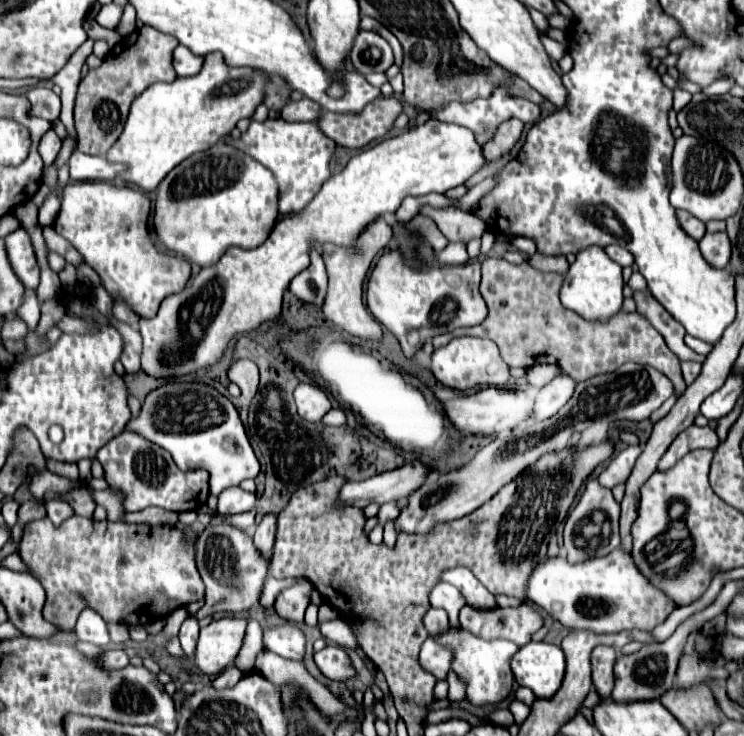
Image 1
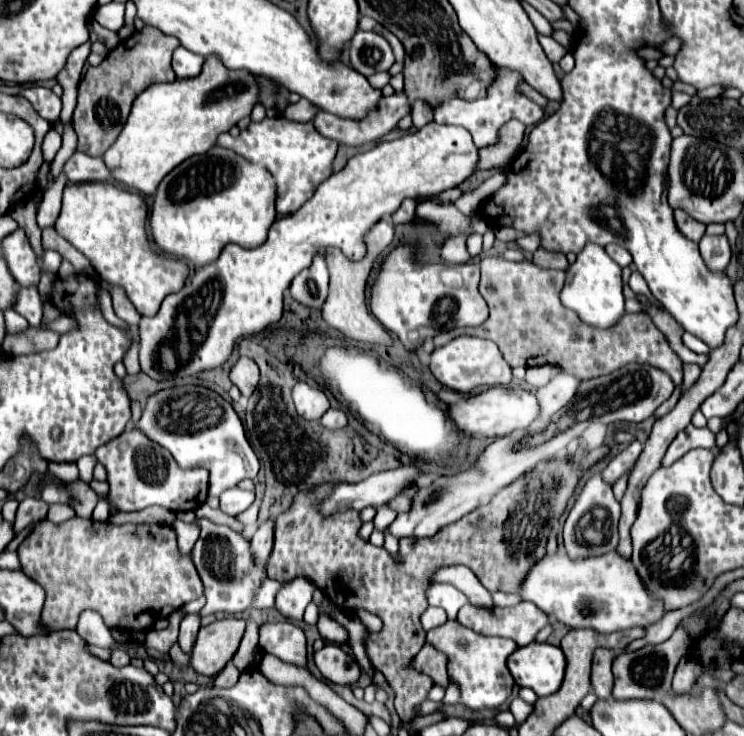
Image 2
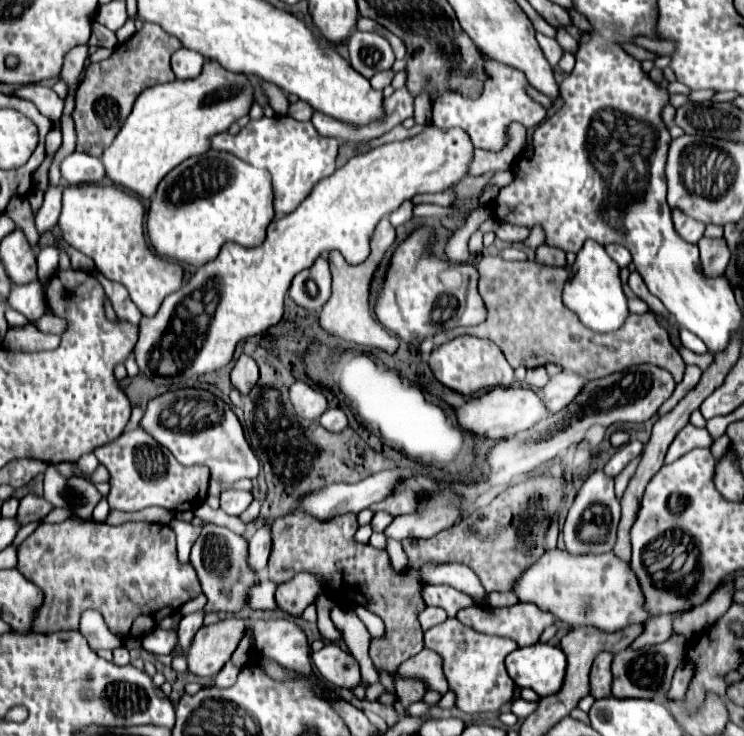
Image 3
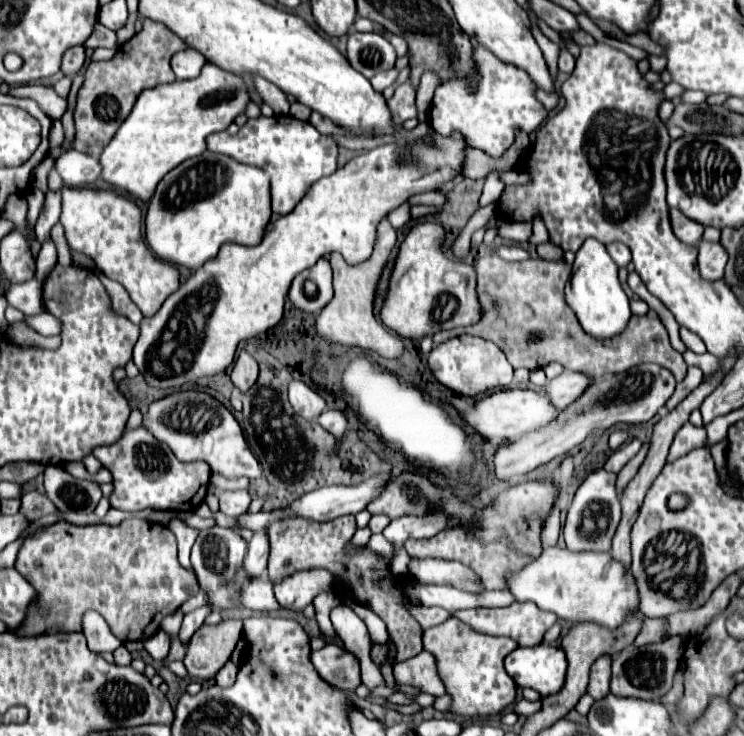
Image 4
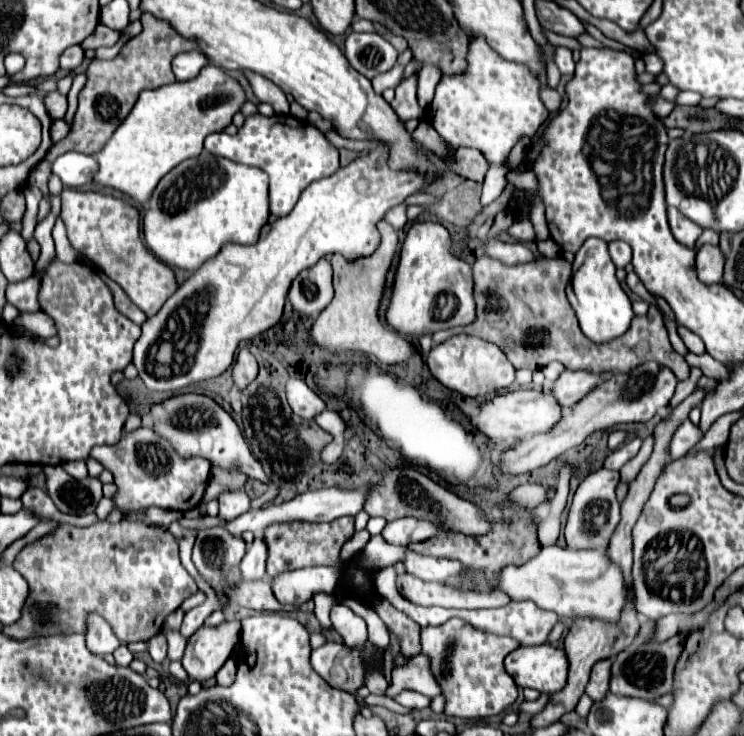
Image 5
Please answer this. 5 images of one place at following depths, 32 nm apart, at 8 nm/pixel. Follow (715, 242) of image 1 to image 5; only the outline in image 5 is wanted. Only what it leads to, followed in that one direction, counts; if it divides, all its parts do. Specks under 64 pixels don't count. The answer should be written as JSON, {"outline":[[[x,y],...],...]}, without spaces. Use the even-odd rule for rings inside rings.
{"outline":[[[702,246],[696,254],[696,274],[698,280],[704,284],[716,284],[722,282],[722,270],[724,270],[724,256],[718,246]]]}

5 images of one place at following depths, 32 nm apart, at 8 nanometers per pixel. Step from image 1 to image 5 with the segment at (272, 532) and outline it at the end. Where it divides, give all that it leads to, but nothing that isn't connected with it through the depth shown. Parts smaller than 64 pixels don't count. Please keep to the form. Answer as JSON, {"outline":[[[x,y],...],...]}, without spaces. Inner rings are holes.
{"outline":[[[260,536],[254,540],[254,544],[248,548],[246,556],[242,558],[240,570],[242,570],[244,582],[264,578],[264,574],[266,574],[266,544]]]}

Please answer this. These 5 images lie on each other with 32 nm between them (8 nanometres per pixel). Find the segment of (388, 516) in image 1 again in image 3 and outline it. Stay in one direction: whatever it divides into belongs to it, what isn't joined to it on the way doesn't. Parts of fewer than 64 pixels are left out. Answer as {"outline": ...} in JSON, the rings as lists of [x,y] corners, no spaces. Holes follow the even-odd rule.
{"outline":[[[376,512],[374,514],[374,518],[372,518],[372,522],[370,522],[370,526],[372,526],[372,530],[374,532],[384,532],[384,528],[388,526],[392,522],[392,516],[390,514],[386,514],[386,512]]]}

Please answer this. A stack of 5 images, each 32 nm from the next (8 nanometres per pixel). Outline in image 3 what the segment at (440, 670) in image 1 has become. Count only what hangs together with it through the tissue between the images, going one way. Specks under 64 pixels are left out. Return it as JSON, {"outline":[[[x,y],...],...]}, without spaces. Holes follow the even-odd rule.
{"outline":[[[428,648],[412,656],[412,660],[400,664],[396,672],[400,672],[400,676],[416,676],[416,680],[424,680],[424,684],[428,684],[428,690],[448,692],[448,684],[442,674],[442,660]]]}

